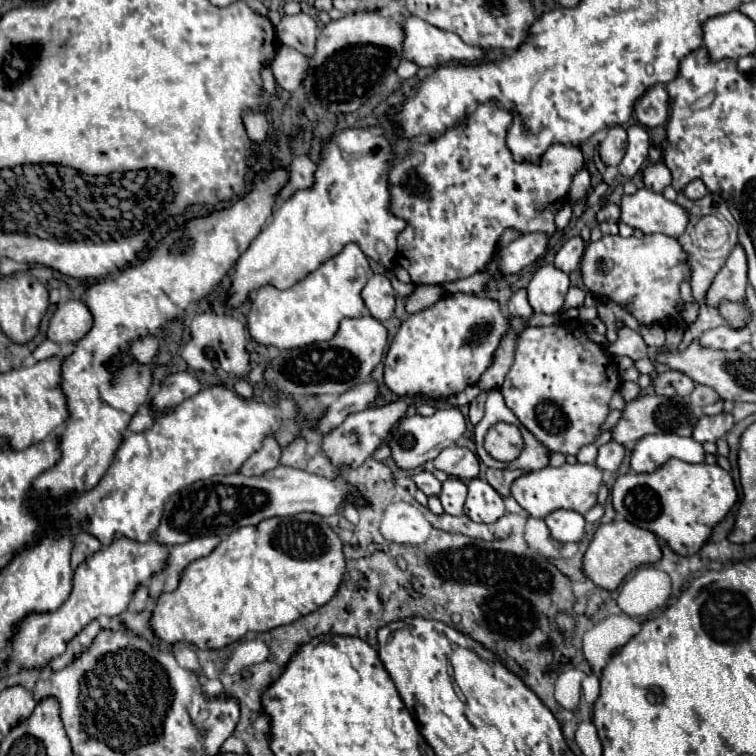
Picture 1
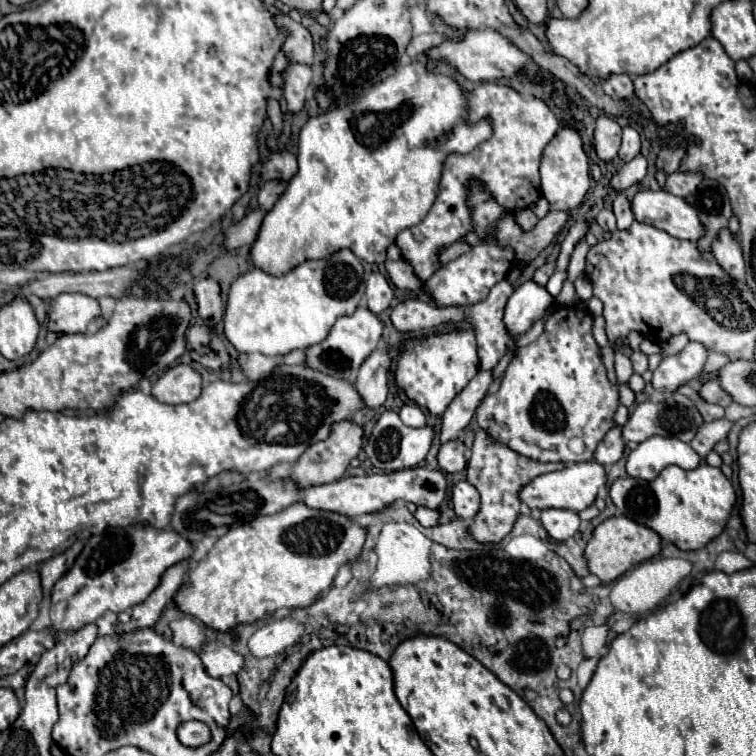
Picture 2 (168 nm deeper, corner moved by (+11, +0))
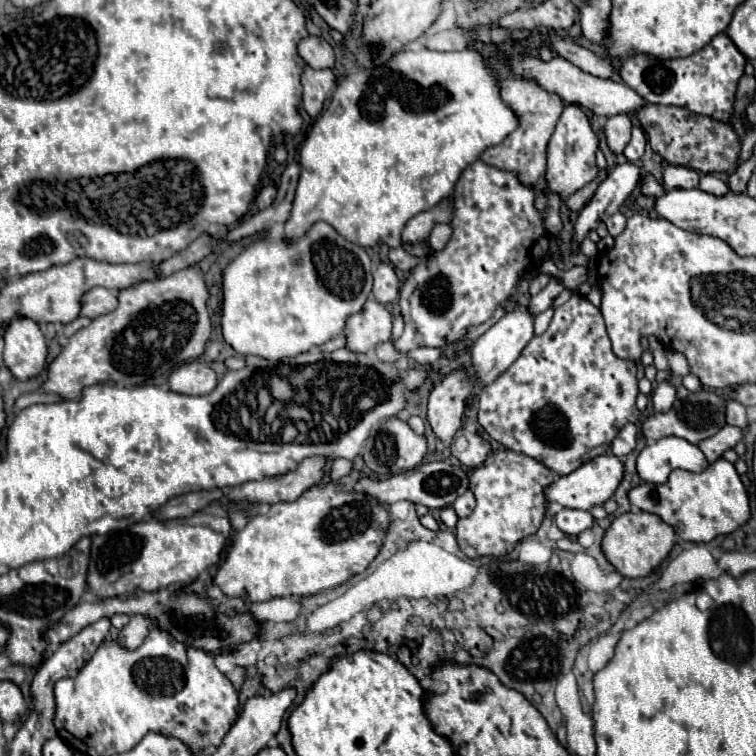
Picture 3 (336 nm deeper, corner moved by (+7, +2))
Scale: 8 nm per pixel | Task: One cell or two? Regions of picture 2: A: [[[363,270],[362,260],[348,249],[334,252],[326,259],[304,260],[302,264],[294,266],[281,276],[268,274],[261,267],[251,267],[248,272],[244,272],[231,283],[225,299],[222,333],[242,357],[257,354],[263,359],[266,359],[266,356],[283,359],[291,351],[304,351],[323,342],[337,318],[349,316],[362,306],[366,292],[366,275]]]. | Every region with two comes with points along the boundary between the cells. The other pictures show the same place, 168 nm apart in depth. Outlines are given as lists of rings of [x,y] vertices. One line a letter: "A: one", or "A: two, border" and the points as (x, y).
A: one

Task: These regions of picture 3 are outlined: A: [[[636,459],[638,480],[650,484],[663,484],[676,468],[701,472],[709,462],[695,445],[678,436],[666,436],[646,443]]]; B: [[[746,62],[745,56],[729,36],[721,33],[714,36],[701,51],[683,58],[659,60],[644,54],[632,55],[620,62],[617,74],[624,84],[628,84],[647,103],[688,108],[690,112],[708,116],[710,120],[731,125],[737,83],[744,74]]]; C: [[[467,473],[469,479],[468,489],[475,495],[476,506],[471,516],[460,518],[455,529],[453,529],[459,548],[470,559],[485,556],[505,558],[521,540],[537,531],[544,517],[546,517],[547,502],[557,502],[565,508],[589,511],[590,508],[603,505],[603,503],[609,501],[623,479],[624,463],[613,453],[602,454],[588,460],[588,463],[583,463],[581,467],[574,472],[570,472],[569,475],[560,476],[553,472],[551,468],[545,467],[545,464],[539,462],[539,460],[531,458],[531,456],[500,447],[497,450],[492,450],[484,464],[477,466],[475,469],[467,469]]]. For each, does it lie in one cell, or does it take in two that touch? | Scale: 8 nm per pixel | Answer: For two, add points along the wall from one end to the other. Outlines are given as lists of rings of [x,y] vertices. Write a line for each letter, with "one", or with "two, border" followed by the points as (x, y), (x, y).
A: one
B: one
C: two, border (559, 477), (543, 489), (543, 494), (547, 501)

